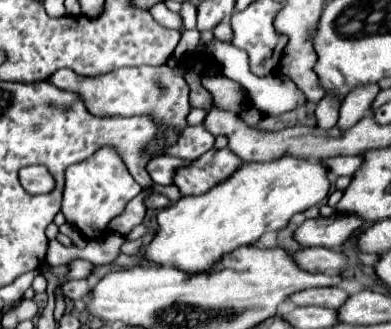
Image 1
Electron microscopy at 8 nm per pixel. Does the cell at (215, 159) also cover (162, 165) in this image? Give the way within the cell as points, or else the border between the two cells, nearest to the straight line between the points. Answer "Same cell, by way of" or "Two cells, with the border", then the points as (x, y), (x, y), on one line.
Two cells, with the border (174, 185), (174, 177), (177, 173), (177, 170), (189, 167), (192, 164), (192, 161)

